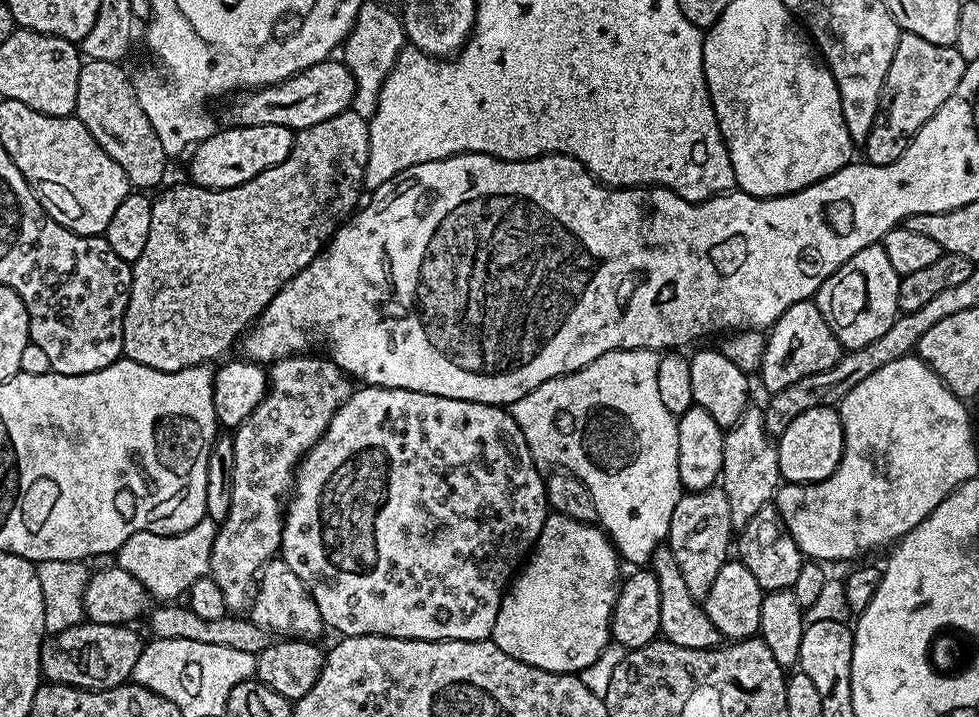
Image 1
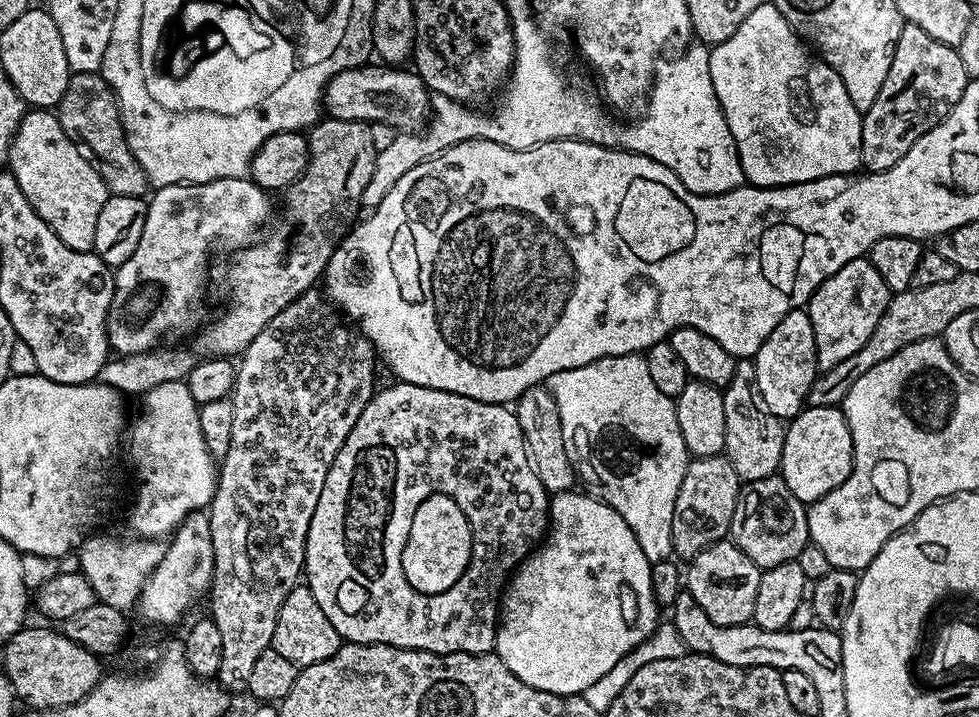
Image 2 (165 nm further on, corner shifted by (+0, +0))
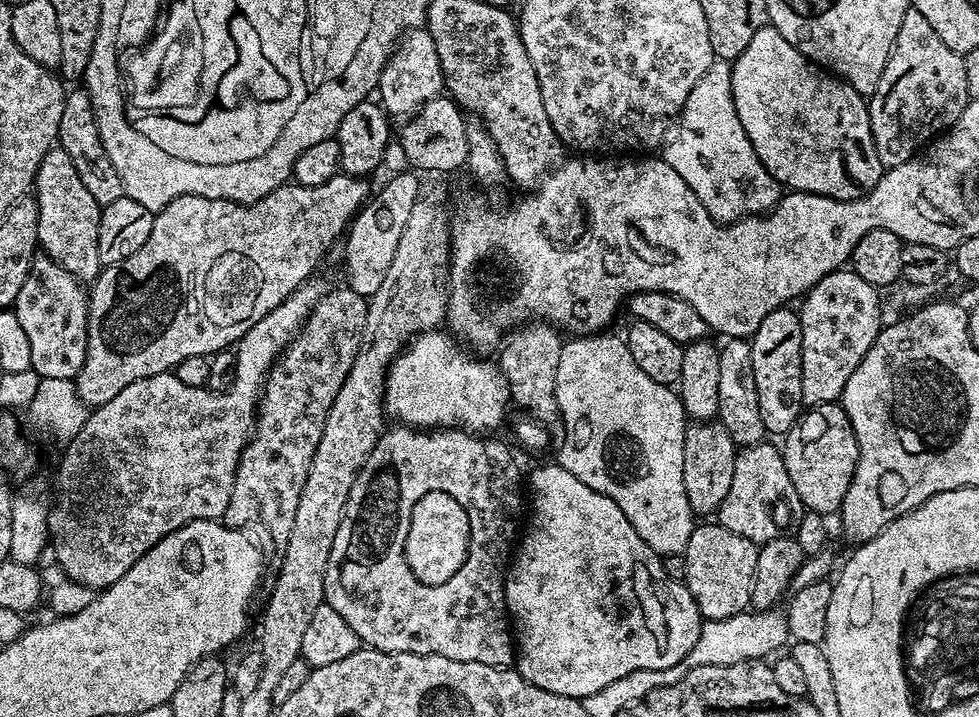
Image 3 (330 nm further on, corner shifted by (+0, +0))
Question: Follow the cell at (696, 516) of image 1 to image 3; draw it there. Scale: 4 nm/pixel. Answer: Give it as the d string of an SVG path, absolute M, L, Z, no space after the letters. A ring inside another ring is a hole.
M692 422L684 430L684 461L682 478L686 486L686 498L693 513L708 518L719 513L726 494L730 494L730 481L734 478L734 462L738 445L726 434L726 426L718 422Z

